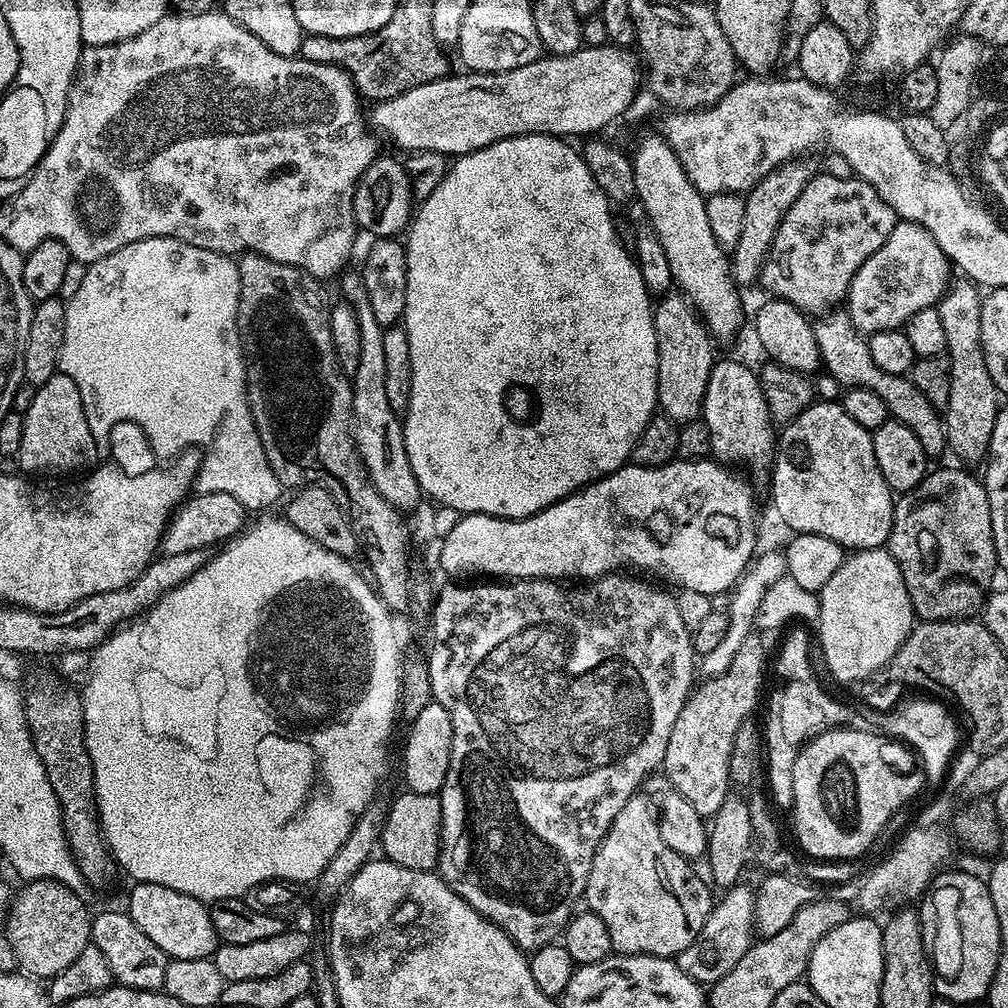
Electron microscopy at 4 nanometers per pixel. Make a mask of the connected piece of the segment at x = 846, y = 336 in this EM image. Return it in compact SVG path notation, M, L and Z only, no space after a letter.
M829 310L823 313L813 323L812 329L814 338L818 342L823 367L837 385L845 389L874 390L874 394L878 394L878 398L886 402L889 417L910 426L910 430L918 434L918 442L922 442L922 450L926 450L929 458L936 458L946 452L944 422L941 413L934 406L930 406L930 402L926 402L926 397L918 391L918 386L914 386L907 375L886 374L886 370L874 366L874 358L870 358L868 341L857 332L856 327L850 322L847 311Z

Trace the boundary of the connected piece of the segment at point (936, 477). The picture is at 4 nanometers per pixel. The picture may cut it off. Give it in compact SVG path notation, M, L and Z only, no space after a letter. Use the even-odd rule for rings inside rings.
M960 468L929 471L912 492L903 493L895 501L892 510L890 551L894 562L898 562L898 570L902 570L912 611L921 621L944 620L944 612L976 608L976 600L986 599L993 587L992 575L998 572L988 491L977 477L975 480L970 473L963 472L968 470ZM915 532L924 536L920 544L911 544L904 537ZM940 580L944 588L956 588L956 596L940 596L940 600L928 596L932 584L940 584Z

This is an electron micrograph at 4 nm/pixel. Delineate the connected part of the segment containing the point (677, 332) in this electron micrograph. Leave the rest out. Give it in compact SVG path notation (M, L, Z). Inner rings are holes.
M665 294L654 304L654 330L658 342L658 390L656 403L659 411L677 422L695 420L704 407L704 395L712 373L713 337L707 325L683 294Z

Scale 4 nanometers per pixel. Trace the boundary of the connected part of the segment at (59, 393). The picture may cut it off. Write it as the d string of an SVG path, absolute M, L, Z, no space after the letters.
M57 374L50 378L50 382L39 385L34 402L30 402L30 410L23 413L23 418L19 459L25 473L49 472L52 476L64 476L79 468L87 469L93 463L91 460L96 456L98 441L90 434L86 410L82 406L82 394L78 394L74 378Z

